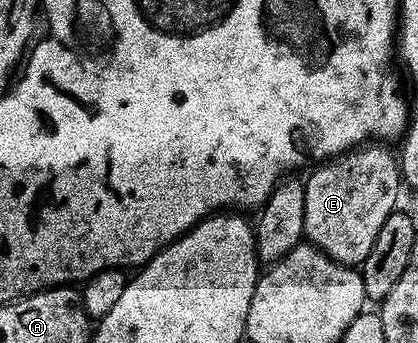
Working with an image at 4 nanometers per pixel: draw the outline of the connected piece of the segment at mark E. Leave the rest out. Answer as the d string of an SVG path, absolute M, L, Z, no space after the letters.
M366 146L363 150L359 148L351 149L349 152L341 156L335 156L321 164L315 165L314 170L310 174L310 179L305 179L304 185L304 238L311 246L315 246L317 250L322 250L334 262L341 262L344 266L361 267L363 260L368 256L368 252L372 252L372 244L376 244L376 232L380 232L380 228L384 225L384 220L388 220L390 214L395 213L394 205L396 204L396 192L400 185L400 171L393 153L389 154L386 150L381 150L378 146Z

